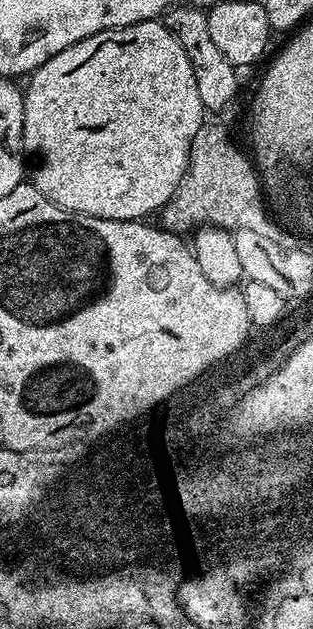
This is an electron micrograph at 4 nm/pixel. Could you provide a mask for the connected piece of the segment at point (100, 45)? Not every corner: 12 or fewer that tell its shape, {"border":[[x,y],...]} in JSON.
{"border":[[159,20],[26,81],[23,151],[65,210],[143,220],[205,119]]}

